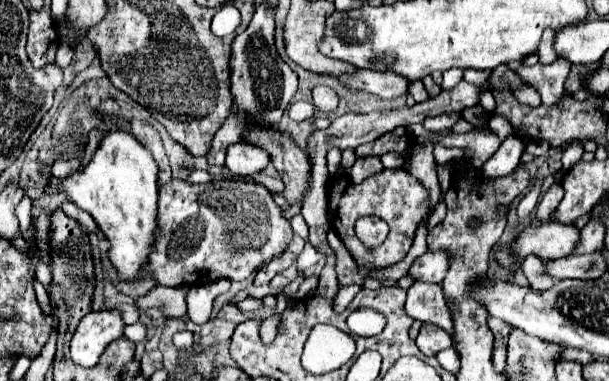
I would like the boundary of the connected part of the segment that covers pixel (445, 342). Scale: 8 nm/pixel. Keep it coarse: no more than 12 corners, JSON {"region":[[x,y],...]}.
{"region":[[422,324],[416,346],[436,356],[452,346],[451,337],[434,324]]}

